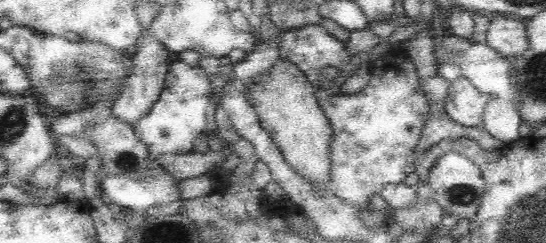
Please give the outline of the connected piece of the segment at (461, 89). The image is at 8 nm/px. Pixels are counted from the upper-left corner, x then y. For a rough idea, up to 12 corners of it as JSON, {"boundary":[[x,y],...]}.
{"boundary":[[461,75],[443,109],[459,125],[481,127],[489,95]]}

